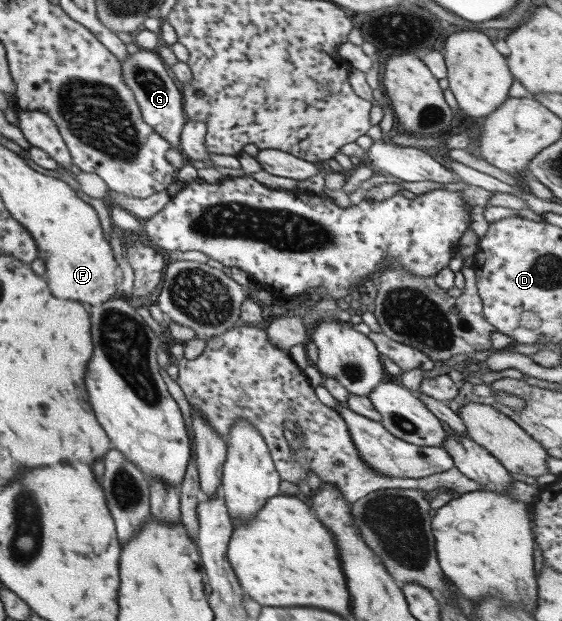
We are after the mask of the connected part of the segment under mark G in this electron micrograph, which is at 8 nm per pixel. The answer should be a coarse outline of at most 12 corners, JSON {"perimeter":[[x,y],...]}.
{"perimeter":[[156,50],[120,62],[141,116],[172,149],[183,97]]}

